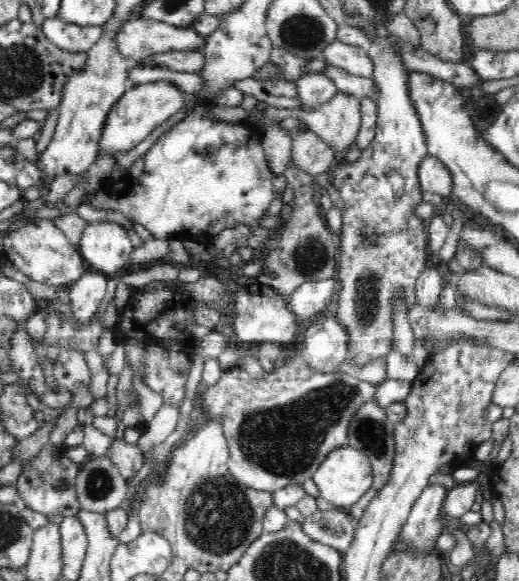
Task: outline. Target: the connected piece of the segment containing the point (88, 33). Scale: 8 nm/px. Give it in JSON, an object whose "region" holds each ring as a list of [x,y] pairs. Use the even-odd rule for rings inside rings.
{"region":[[[57,16],[45,19],[42,31],[47,39],[63,50],[87,52],[95,46],[104,30],[101,25],[79,26]]]}

